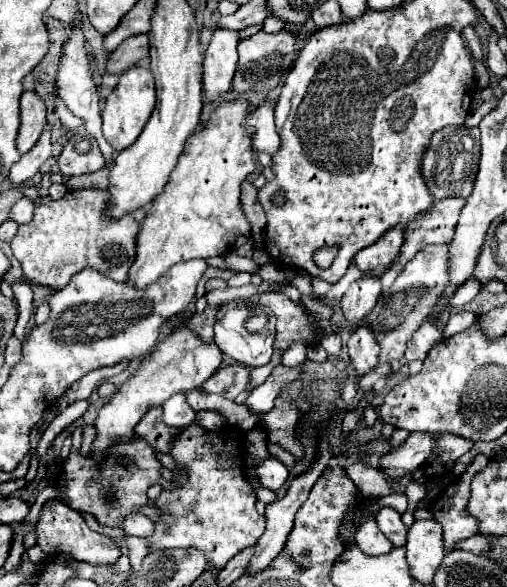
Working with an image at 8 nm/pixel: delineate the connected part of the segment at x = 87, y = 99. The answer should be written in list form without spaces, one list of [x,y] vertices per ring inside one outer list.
[[[72,30],[70,38],[66,40],[64,44],[64,62],[62,66],[58,68],[58,74],[56,74],[56,82],[58,82],[58,94],[60,98],[66,102],[66,106],[78,116],[84,120],[84,128],[90,136],[96,138],[104,158],[106,158],[106,166],[110,168],[114,164],[114,150],[112,146],[106,142],[106,138],[102,136],[102,122],[100,122],[100,106],[98,106],[98,94],[96,94],[96,86],[92,82],[92,70],[90,70],[90,62],[88,62],[88,52],[84,50],[84,36],[80,30]]]

